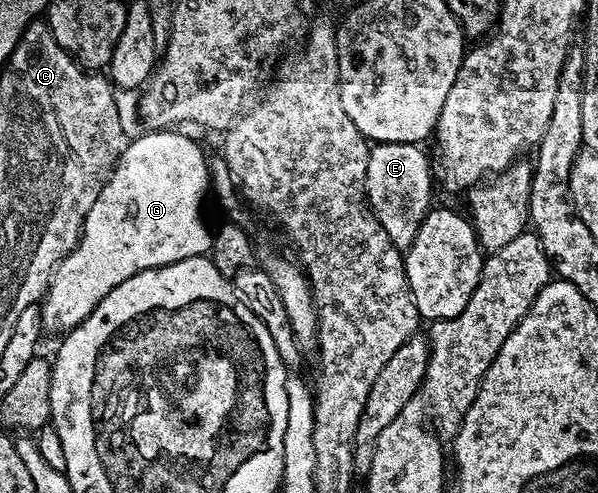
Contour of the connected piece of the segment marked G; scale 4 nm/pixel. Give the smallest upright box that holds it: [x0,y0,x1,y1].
[40,132,211,335]

